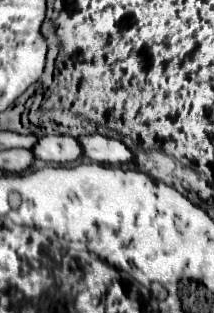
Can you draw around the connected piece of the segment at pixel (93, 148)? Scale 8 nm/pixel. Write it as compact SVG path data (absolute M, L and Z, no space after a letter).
M81 135L77 137L83 157L97 163L127 163L133 159L133 153L117 139L109 139L105 135Z

